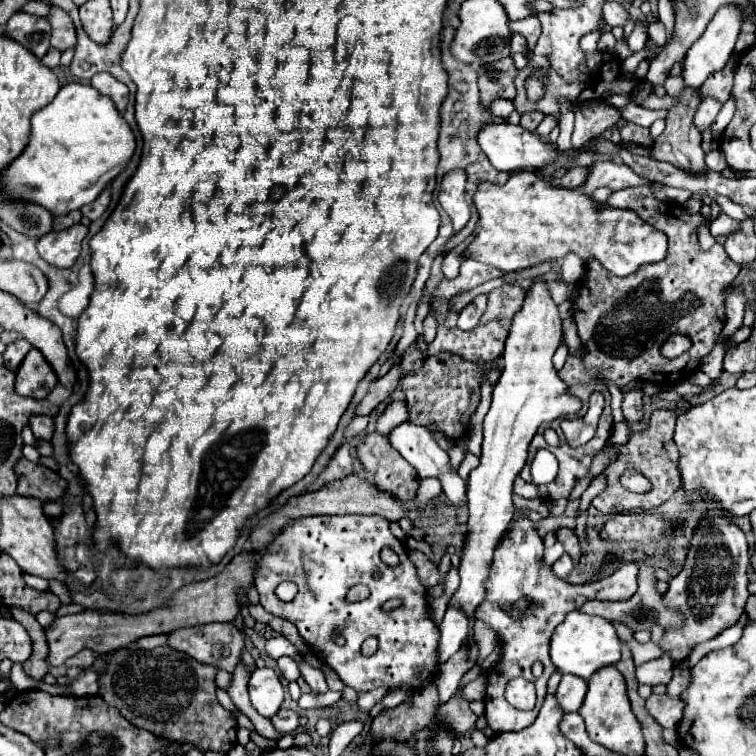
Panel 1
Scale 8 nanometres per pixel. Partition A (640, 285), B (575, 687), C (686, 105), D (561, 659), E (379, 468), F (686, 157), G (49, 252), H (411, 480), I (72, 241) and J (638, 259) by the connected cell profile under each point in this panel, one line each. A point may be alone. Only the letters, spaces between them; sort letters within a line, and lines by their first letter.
A
B
C F
D
E H
G I
J

